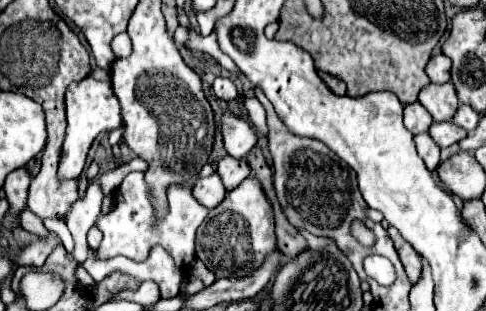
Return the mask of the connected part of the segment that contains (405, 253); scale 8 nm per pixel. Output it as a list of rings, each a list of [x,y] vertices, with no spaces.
[[[387,228],[387,232],[389,232],[391,240],[395,242],[395,250],[397,250],[397,254],[399,254],[399,258],[401,258],[401,262],[405,266],[405,272],[409,274],[409,280],[417,282],[419,272],[421,272],[421,258],[419,258],[419,254],[403,240],[403,236],[399,236],[397,228]]]

